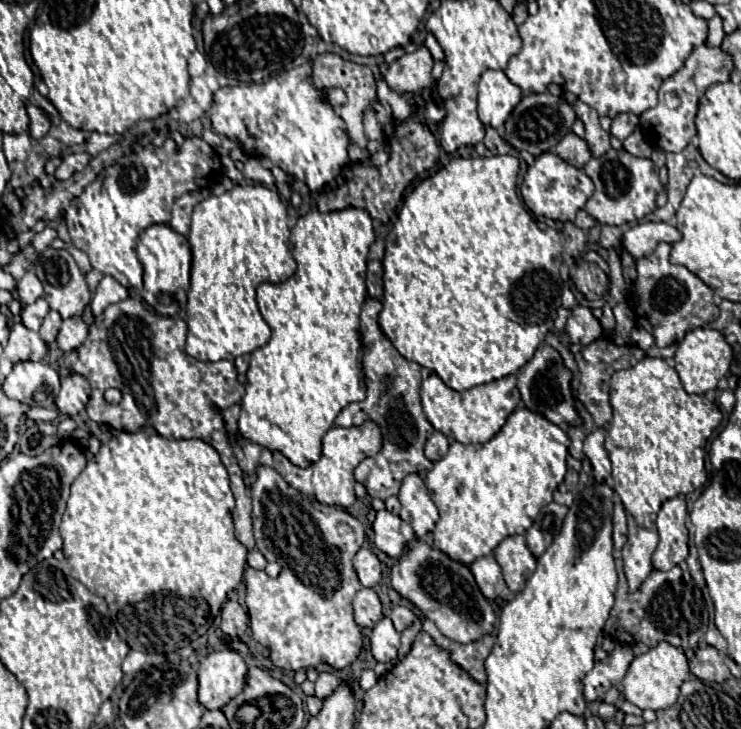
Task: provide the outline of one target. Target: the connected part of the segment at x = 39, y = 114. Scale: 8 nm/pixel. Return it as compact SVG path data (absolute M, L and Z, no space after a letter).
M28 104L28 116L30 116L28 134L30 134L32 138L42 138L42 136L46 136L48 130L50 130L50 120L48 120L48 116L44 114L44 110L38 108L38 106Z

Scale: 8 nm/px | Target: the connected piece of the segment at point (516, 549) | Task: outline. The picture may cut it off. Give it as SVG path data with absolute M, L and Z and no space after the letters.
M514 534L504 538L494 550L496 562L502 568L504 580L512 592L520 592L526 580L536 570L536 558L526 546L526 538L522 534Z

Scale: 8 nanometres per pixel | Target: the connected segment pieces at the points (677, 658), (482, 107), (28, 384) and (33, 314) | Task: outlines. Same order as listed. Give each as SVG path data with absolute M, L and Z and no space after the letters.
M658 642L654 648L650 648L646 654L636 656L622 680L624 686L624 698L638 708L650 708L650 710L664 710L670 708L680 692L680 684L690 674L688 660L684 652L668 642Z
M486 70L478 84L478 116L484 124L502 128L520 98L522 90L502 70Z
M18 362L6 376L4 394L28 406L54 408L56 394L60 392L60 376L54 368L42 362Z
M38 298L34 304L24 306L24 310L22 310L24 326L28 326L30 330L38 330L42 320L44 320L44 316L48 314L48 310L50 310L50 306L48 306L48 302L44 298Z

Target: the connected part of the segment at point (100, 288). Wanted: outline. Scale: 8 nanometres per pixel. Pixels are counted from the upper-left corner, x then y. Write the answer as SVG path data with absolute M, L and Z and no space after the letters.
M104 276L94 290L94 298L90 306L94 314L100 314L108 304L114 304L126 298L128 298L128 288L122 286L114 276Z

